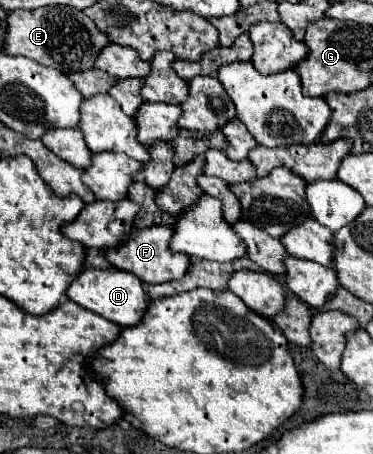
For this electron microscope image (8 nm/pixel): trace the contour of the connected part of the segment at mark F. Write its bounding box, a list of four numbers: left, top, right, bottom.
[106,224,188,284]

